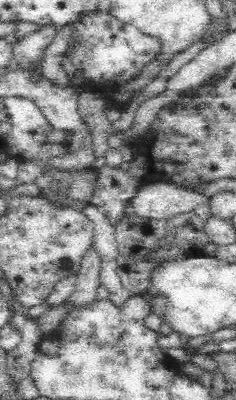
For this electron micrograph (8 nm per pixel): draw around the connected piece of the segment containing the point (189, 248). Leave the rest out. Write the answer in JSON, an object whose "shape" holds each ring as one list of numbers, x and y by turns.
{"shape":[[194,212,182,213,171,219,144,219,130,215,116,223,119,246,118,276,122,286,132,294,140,294,149,287,154,263,164,258,188,258,203,254,205,245,212,243,204,230,205,221]]}

